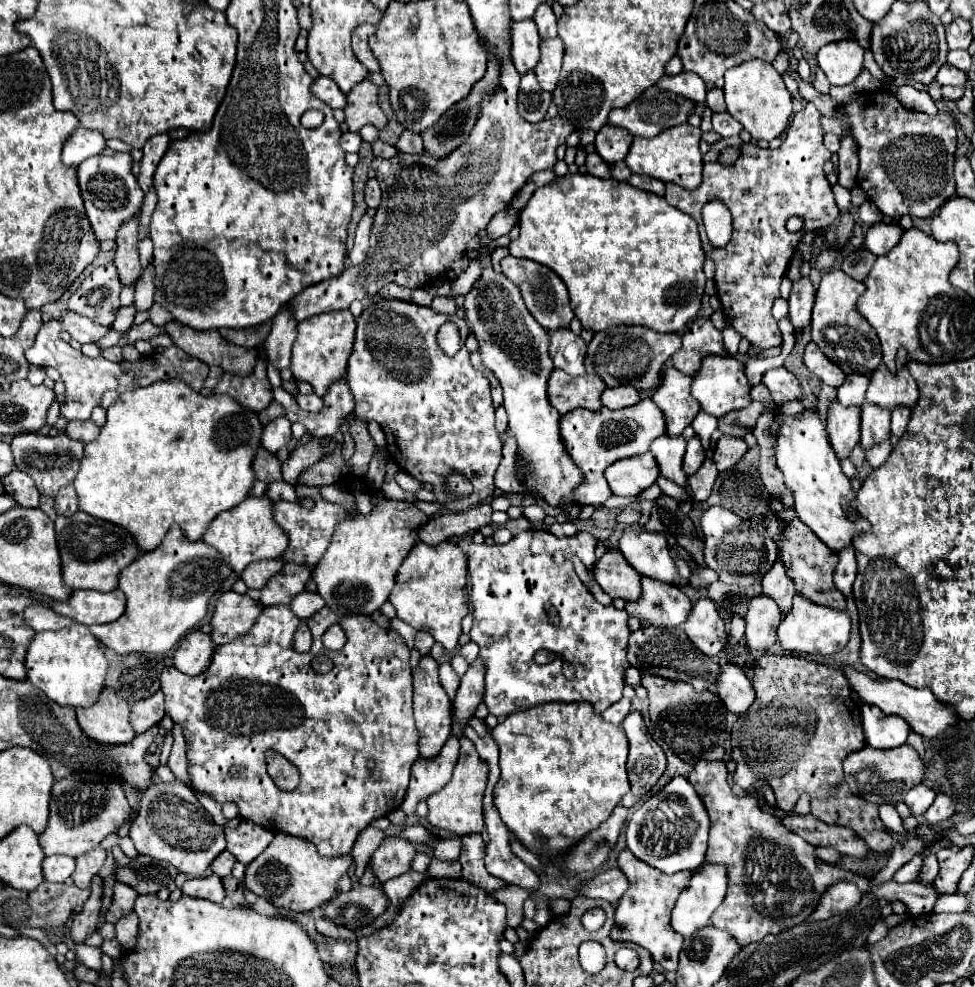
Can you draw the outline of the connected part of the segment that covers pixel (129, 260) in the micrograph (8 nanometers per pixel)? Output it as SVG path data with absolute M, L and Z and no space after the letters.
M137 218L125 222L117 232L117 252L113 260L121 286L135 286L141 276L139 252L137 252Z

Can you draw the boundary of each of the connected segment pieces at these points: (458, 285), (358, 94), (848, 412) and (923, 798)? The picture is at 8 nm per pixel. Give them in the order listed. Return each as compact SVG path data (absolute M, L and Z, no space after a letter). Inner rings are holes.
M469 262L467 270L457 276L453 282L451 282L451 296L467 296L467 292L473 288L473 284L477 282L481 274L481 268L479 268L479 262Z
M363 80L347 94L345 122L349 132L359 132L363 126L373 124L377 130L383 130L387 116L377 104L377 86L369 80Z
M835 402L827 416L827 436L835 456L839 460L849 458L851 450L859 442L859 406L843 408Z
M923 784L911 788L905 796L905 804L909 806L911 814L917 816L917 818L927 812L927 808L933 804L933 800L935 800L935 792L931 788L923 786Z

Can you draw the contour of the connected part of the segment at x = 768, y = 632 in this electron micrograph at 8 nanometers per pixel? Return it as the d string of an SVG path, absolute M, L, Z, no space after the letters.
M763 592L749 598L749 610L745 616L747 630L745 630L745 642L751 650L769 650L777 642L777 626L781 622L781 610L777 604L773 604L771 596L765 596Z

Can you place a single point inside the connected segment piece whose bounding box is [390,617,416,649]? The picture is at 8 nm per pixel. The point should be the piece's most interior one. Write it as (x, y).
(407, 632)

